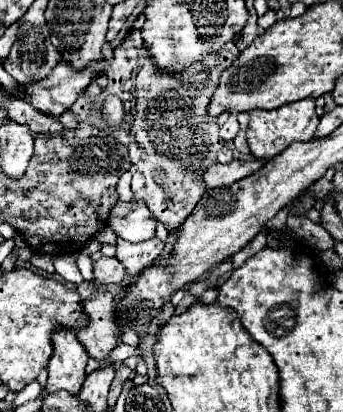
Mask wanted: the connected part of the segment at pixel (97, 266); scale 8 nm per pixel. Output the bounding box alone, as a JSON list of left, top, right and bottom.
[94,256,126,286]

